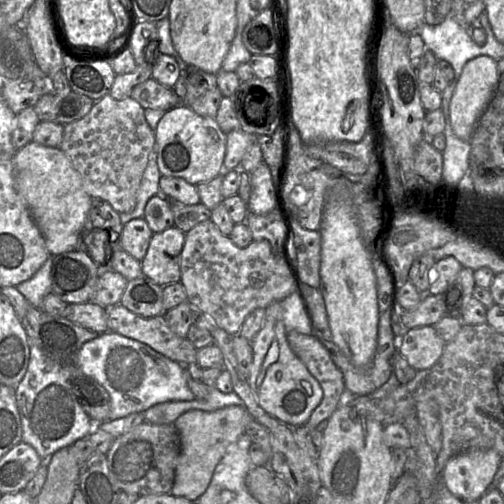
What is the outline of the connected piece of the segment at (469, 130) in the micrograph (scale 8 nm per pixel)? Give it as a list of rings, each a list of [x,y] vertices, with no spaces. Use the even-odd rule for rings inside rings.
[[[487,55],[477,56],[465,64],[450,102],[451,126],[457,137],[470,143],[477,121],[497,88],[500,74],[498,61]]]

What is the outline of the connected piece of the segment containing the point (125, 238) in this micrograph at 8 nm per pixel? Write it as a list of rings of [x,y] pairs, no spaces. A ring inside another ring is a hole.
[[[143,217],[132,219],[124,224],[120,235],[120,246],[141,261],[147,253],[153,234]]]

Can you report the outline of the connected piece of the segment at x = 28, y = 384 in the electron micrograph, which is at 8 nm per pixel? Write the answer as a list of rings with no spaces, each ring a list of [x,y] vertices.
[[[31,341],[28,368],[16,387],[15,397],[22,425],[22,441],[31,445],[42,459],[87,437],[94,429],[95,423],[72,391],[67,370],[46,356]]]

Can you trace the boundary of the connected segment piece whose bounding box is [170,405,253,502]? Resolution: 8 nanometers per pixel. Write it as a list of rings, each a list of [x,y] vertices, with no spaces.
[[[230,405],[214,411],[191,409],[181,414],[173,423],[180,436],[181,452],[170,493],[195,502],[209,486],[227,447],[245,433],[251,420],[252,416],[243,405]]]

